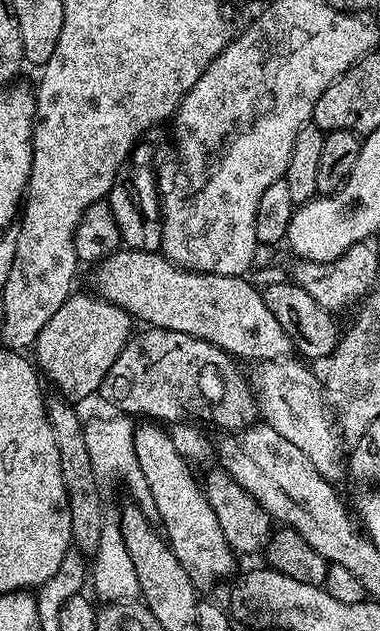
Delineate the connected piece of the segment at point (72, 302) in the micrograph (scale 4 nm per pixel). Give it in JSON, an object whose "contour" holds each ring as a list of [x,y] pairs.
{"contour":[[[76,291],[71,295],[61,310],[41,326],[41,334],[37,334],[33,345],[38,371],[49,378],[60,397],[73,404],[96,395],[109,367],[113,366],[117,343],[111,328],[127,328],[133,324],[133,317],[121,306],[87,292]]]}

